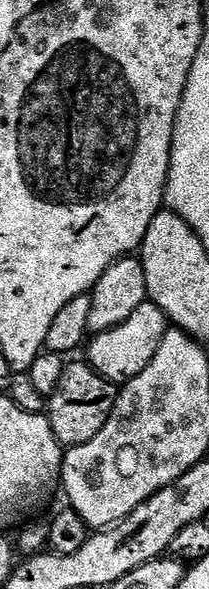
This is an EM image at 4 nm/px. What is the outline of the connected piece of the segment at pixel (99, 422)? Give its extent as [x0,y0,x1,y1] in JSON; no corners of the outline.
[48,360,119,447]

